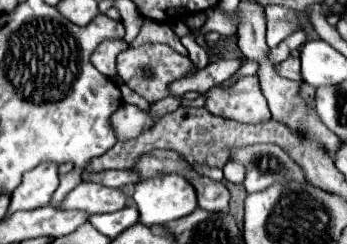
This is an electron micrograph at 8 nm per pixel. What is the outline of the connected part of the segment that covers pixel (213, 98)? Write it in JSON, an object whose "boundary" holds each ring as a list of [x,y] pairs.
{"boundary":[[[242,77],[230,89],[212,87],[208,91],[206,109],[218,117],[250,125],[266,123],[272,117],[266,105],[266,97],[262,97],[258,77]]]}

